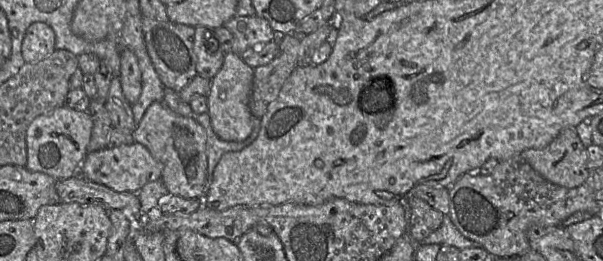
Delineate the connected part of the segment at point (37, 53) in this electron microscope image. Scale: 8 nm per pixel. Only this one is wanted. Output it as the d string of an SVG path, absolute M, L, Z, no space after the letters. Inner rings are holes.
M44 22L32 23L25 32L21 53L28 64L38 63L55 51L55 32Z

